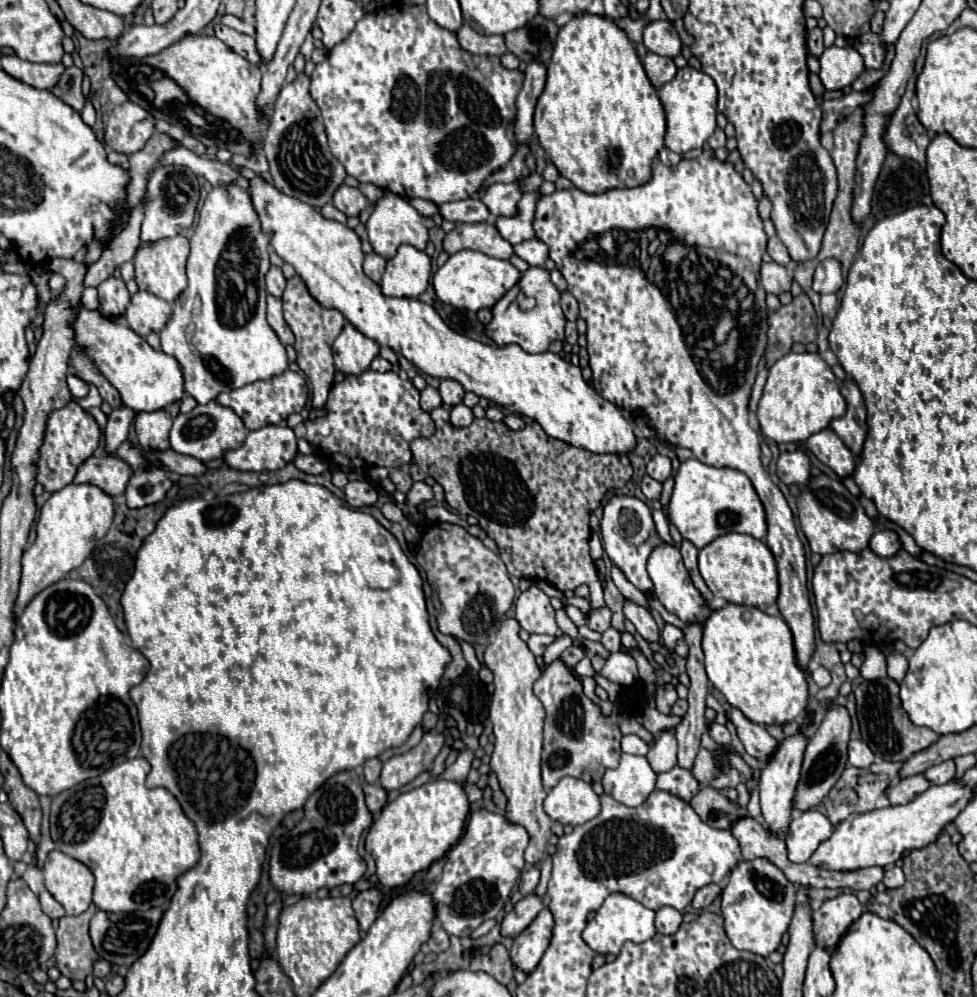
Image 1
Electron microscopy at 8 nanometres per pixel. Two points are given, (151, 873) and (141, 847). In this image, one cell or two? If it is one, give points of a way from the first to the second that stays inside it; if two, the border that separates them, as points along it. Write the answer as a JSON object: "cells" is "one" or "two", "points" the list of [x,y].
{"cells":"one","points":[[144,862]]}

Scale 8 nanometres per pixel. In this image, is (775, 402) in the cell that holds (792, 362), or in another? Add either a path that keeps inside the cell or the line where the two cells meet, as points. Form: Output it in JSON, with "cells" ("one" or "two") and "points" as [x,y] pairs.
{"cells":"one","points":[[785,381]]}

